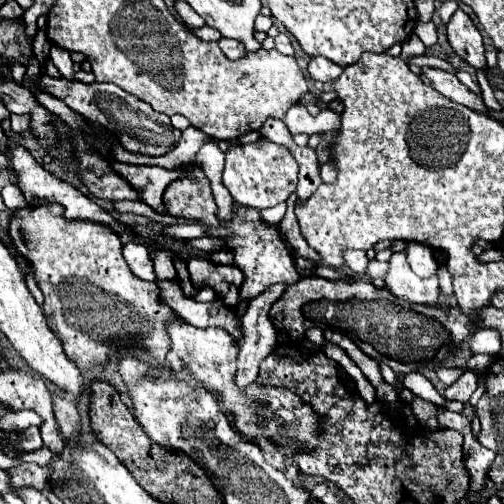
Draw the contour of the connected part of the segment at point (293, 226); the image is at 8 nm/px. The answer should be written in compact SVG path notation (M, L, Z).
M293 192L290 195L290 198L286 201L287 211L286 216L280 220L280 232L284 236L284 240L288 242L288 246L292 248L294 256L304 256L304 258L310 258L314 262L320 260L320 256L316 252L312 252L312 248L306 244L300 228L298 228L298 220L296 214L294 214L295 201L296 201L296 192Z

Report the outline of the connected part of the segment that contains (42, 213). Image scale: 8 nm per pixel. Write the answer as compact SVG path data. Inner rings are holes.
M46 204L38 208L16 210L10 218L10 236L16 250L32 264L38 286L44 292L44 314L50 324L50 330L58 336L64 346L66 356L78 366L100 366L108 354L118 348L112 344L122 336L142 336L146 340L146 350L162 364L166 360L170 340L166 332L166 322L180 320L172 308L162 308L158 304L158 286L156 282L144 282L136 278L128 264L122 258L122 246L118 234L112 228L92 222L92 220L68 220L64 218L60 204Z

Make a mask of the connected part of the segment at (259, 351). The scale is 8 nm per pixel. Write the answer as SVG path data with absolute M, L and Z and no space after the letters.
M274 284L274 286L270 286L266 292L262 292L260 296L256 296L250 302L246 314L242 316L242 340L240 340L238 360L236 360L238 370L236 370L236 378L234 378L238 388L246 388L248 384L252 384L256 380L258 366L260 366L262 358L266 358L272 352L272 348L276 346L276 328L274 328L268 312L270 312L270 306L284 294L286 288L288 288L288 284Z

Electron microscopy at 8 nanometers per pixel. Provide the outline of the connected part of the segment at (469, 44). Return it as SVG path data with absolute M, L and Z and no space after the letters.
M464 10L454 12L454 16L446 24L446 30L448 30L448 42L454 48L454 52L476 70L486 70L482 36Z

